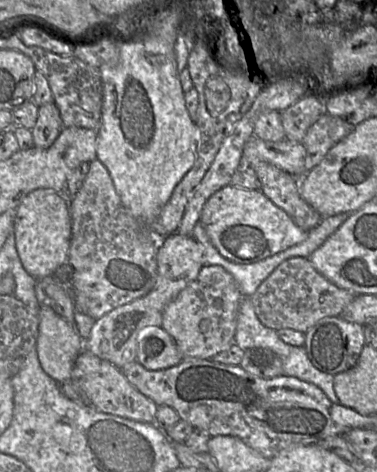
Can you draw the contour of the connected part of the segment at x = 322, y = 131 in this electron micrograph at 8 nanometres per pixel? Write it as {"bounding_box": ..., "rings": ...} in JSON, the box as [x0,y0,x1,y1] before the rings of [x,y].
{"bounding_box":[302,113,335,174],"rings":[[[325,113],[307,131],[302,144],[306,149],[305,174],[316,167],[335,145],[329,135],[329,121],[333,116]]]}

